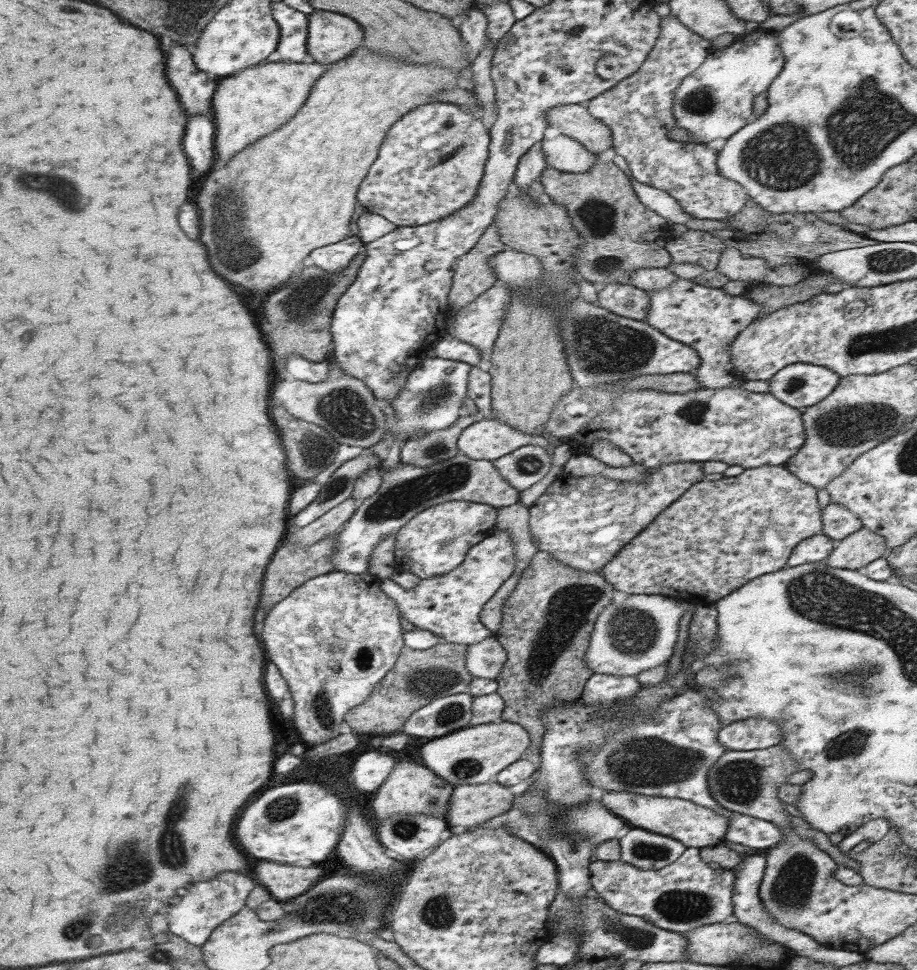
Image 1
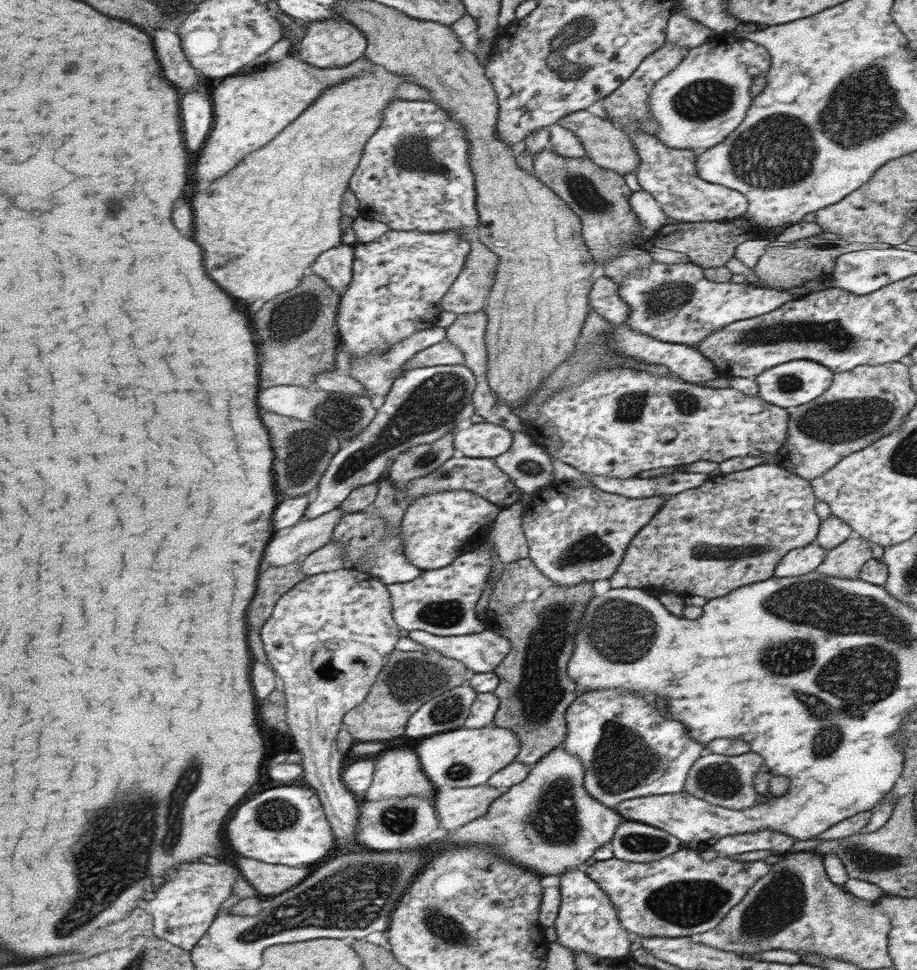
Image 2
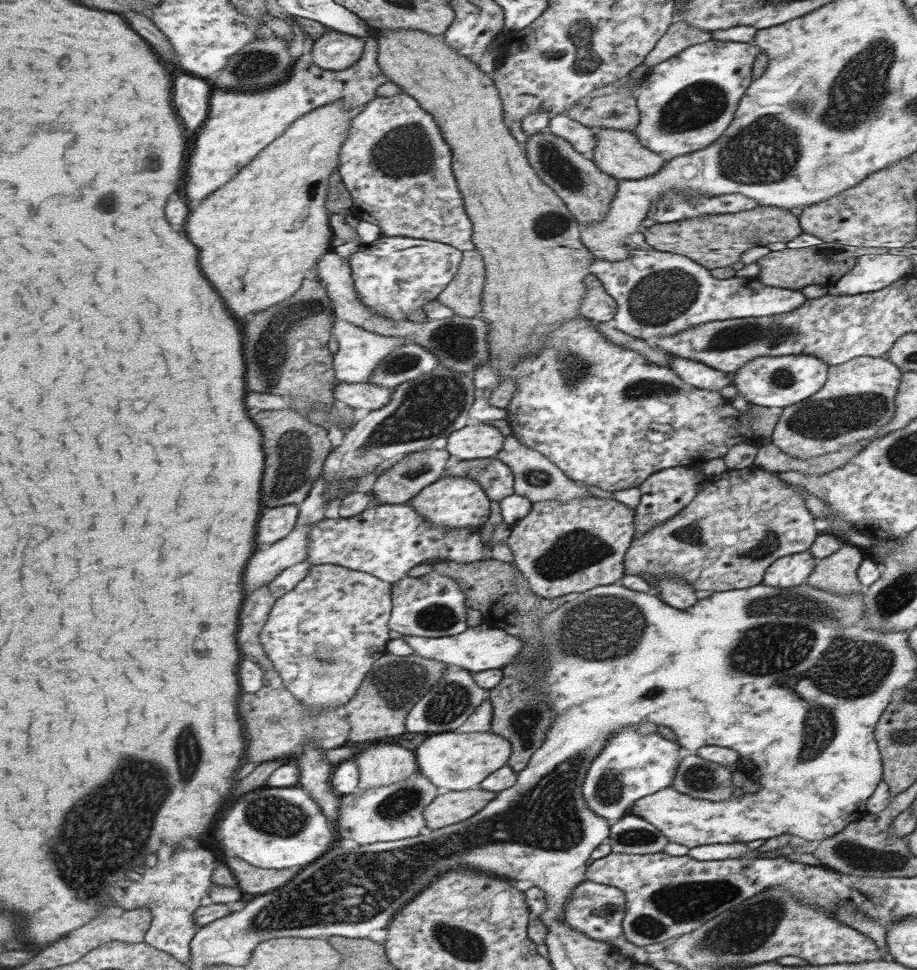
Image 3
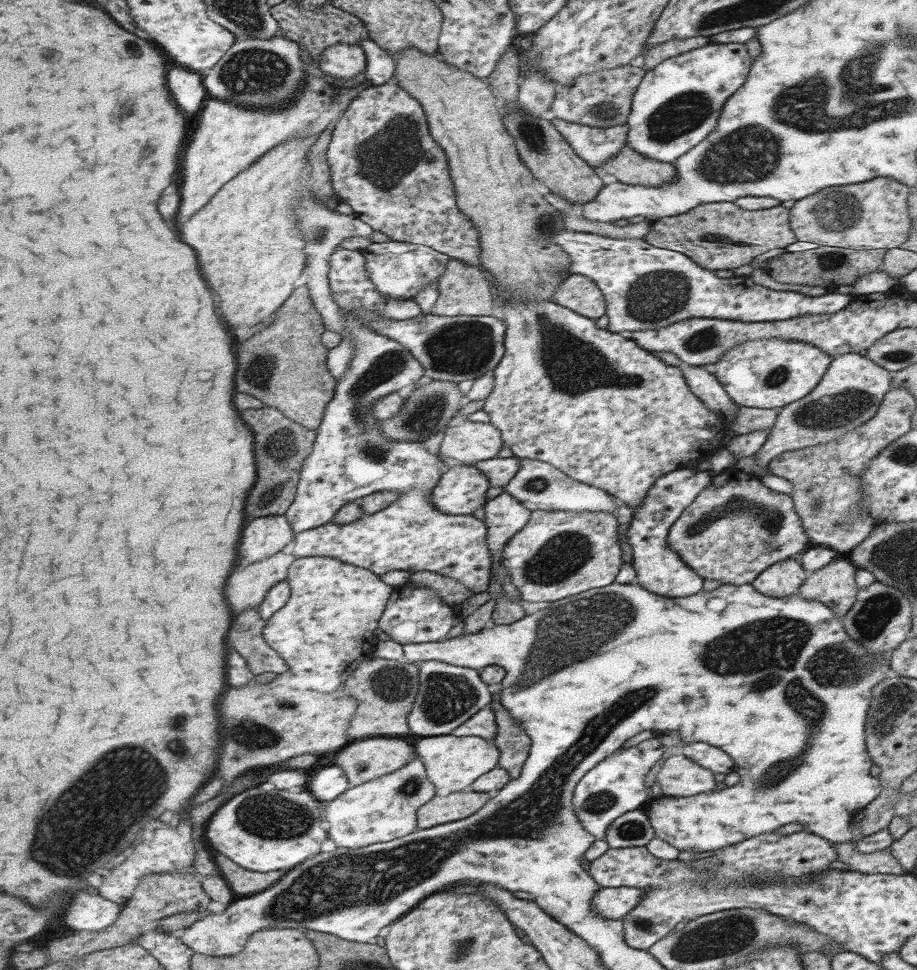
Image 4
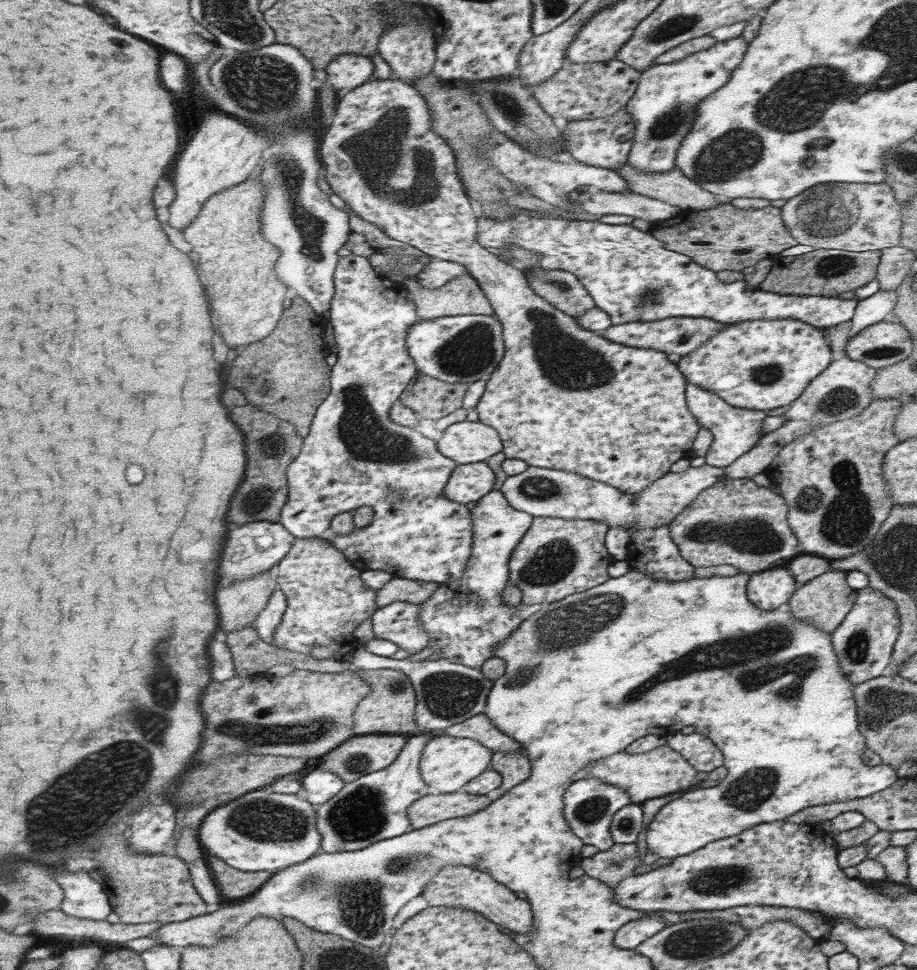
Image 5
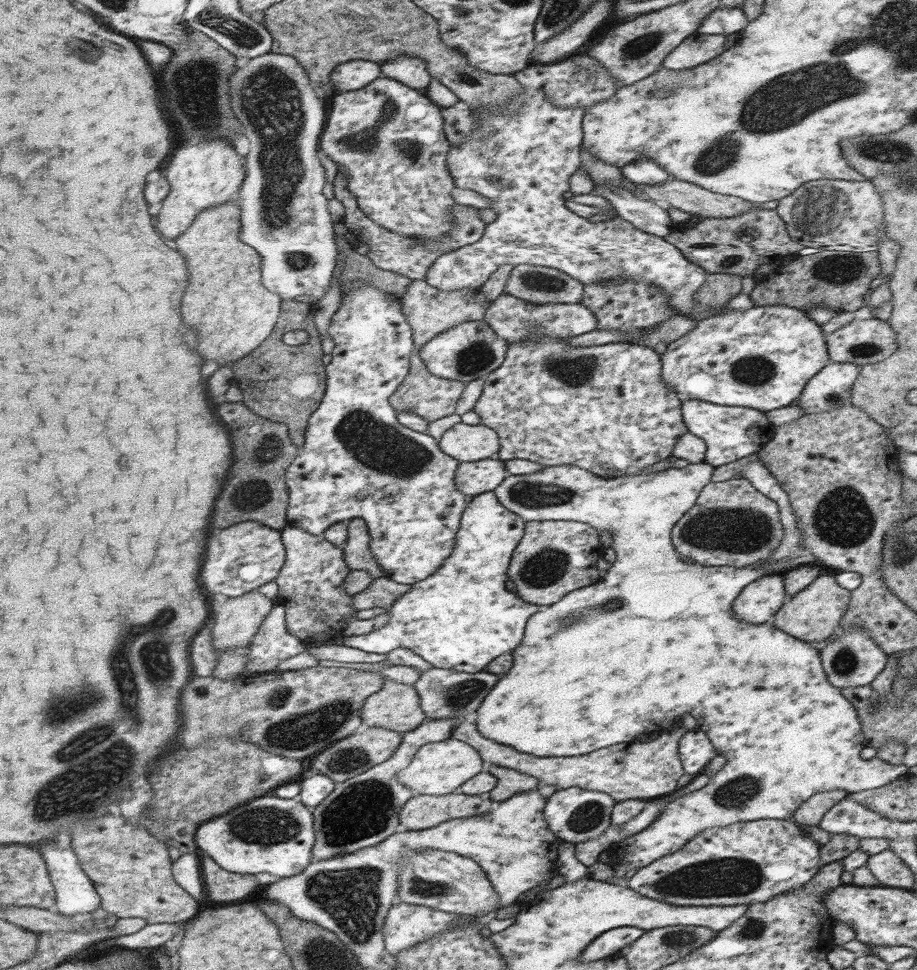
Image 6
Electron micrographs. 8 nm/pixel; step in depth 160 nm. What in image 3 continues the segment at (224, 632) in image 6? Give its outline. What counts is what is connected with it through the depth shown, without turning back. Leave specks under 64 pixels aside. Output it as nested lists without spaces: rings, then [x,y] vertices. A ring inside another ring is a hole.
[[[307,523],[300,528],[297,526],[283,540],[261,547],[263,550],[259,550],[253,556],[253,562],[249,562],[249,578],[245,578],[249,592],[273,582],[287,568],[306,561],[313,526],[315,524]]]

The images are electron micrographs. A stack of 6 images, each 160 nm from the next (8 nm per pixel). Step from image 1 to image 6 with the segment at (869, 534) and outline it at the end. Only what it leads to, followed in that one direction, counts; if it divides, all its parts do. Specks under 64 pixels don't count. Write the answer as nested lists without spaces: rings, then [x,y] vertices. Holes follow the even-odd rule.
[[[819,575],[807,588],[789,596],[777,610],[771,622],[778,629],[798,639],[815,644],[829,637],[837,628],[848,608],[850,597],[851,591],[841,588],[833,575]]]

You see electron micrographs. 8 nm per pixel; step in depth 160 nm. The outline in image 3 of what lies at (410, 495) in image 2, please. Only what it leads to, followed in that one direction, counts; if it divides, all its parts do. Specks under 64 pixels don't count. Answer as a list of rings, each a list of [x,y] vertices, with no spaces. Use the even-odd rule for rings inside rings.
[[[497,459],[458,460],[445,472],[445,477],[472,479],[480,484],[481,489],[490,499],[497,502],[513,494],[512,472]]]

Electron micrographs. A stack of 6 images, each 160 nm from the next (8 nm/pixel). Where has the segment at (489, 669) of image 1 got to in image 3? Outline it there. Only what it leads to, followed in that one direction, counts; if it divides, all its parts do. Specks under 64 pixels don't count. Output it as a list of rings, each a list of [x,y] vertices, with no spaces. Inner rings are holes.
[[[484,622],[463,632],[442,637],[429,637],[425,635],[404,635],[414,652],[425,658],[435,659],[448,666],[459,666],[470,673],[477,673],[489,669],[501,669],[507,663],[514,663],[514,658],[523,652],[524,642],[516,636],[499,628],[491,628]]]

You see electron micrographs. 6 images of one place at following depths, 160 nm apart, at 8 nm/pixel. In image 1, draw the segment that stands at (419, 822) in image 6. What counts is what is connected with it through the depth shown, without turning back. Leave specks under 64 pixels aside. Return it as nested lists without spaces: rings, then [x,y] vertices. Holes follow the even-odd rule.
[[[497,782],[457,786],[452,790],[445,821],[456,831],[483,823],[510,809],[514,795]]]

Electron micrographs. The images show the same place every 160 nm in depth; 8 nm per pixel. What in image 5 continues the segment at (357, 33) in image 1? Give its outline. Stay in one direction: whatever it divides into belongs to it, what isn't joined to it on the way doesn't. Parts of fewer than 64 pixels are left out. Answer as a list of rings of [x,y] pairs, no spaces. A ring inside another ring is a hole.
[[[342,54],[329,63],[326,73],[327,84],[341,94],[373,81],[375,65],[371,57]]]

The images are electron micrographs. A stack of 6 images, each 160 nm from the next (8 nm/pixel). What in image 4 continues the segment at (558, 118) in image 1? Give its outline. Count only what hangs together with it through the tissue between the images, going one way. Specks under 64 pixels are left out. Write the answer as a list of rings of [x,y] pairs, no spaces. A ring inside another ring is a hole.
[[[627,142],[600,167],[607,174],[615,176],[617,182],[631,185],[664,186],[676,177],[672,163],[659,162],[637,154]]]

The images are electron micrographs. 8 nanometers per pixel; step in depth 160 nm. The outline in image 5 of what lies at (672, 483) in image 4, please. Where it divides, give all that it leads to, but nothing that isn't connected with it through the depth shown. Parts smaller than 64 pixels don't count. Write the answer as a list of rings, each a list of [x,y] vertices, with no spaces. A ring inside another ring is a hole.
[[[668,525],[654,529],[639,529],[629,534],[625,559],[630,568],[636,568],[658,580],[687,580],[693,577],[693,566],[681,556],[670,539]]]

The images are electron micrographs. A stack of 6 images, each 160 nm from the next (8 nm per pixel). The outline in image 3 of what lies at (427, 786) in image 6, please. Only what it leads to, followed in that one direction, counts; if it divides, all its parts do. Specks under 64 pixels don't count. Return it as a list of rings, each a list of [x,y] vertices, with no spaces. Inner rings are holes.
[[[455,731],[442,732],[417,746],[417,760],[421,773],[435,786],[447,788],[449,791],[478,788],[484,778],[501,769],[511,755],[510,742],[490,731],[461,734]]]

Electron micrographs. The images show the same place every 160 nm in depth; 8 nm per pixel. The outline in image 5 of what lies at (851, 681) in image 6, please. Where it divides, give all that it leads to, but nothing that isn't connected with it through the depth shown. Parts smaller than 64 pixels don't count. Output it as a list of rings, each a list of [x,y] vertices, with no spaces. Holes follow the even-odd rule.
[[[869,586],[856,593],[855,604],[849,609],[843,624],[830,632],[834,651],[838,656],[842,673],[858,685],[881,677],[883,668],[891,659],[891,648],[899,634],[898,606],[881,591]]]

